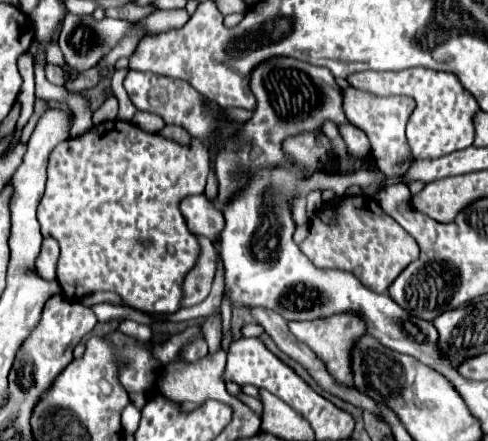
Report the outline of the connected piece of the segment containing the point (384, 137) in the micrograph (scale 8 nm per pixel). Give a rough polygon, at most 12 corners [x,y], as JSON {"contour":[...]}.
{"contour":[[343,90],[343,110],[361,128],[377,168],[401,176],[413,164],[407,96]]}

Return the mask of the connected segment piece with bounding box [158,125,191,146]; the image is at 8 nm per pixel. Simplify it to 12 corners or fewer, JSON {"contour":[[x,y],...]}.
{"contour":[[166,125],[158,133],[189,146],[191,136],[181,127]]}

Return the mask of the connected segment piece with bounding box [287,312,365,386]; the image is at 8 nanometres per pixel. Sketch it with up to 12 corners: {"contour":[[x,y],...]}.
{"contour":[[343,312],[289,322],[341,384],[353,386],[349,350],[365,324]]}

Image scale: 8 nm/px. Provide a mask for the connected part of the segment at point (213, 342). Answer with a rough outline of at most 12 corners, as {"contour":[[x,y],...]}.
{"contour":[[211,316],[203,322],[209,354],[221,348],[221,320]]}

